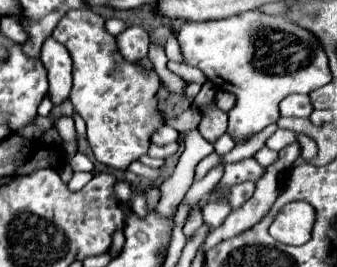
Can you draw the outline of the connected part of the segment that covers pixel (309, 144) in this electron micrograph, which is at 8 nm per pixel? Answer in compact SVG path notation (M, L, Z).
M304 134L298 136L298 142L300 142L300 146L302 146L302 158L304 158L306 162L314 160L316 154L318 154L318 146L316 146L316 142L314 142L312 138L304 136Z

